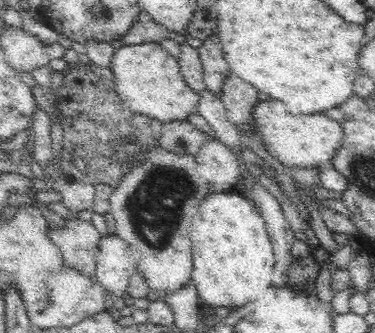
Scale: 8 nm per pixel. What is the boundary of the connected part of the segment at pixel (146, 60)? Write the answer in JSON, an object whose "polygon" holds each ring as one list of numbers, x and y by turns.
{"polygon":[[159,43,124,44,118,49,114,49,110,66,115,79,115,91,120,100,128,109,158,119,164,124,176,120,186,120,190,113,197,113,197,106,200,97,185,82,180,75,179,62,174,60]]}

